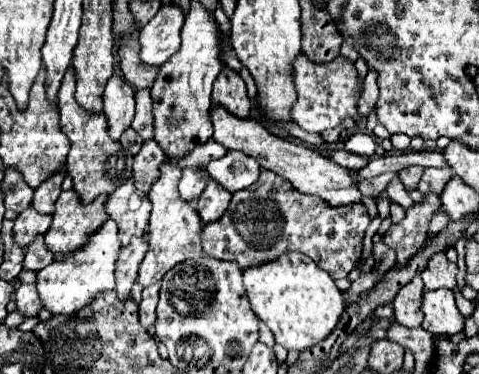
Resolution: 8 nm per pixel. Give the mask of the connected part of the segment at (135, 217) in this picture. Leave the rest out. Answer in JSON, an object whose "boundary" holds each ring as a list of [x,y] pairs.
{"boundary":[[[133,176],[123,180],[107,198],[107,214],[121,228],[123,246],[131,236],[147,230],[152,206],[146,194],[135,188]]]}

